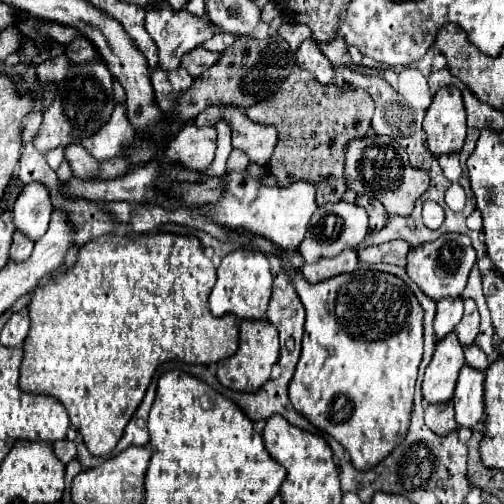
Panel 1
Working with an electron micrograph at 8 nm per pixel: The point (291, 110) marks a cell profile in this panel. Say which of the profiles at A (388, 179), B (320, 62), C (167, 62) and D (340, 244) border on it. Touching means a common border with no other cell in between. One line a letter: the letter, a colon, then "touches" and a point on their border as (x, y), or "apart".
A: touches (344, 157)
B: touches (314, 76)
C: apart
D: touches (330, 202)

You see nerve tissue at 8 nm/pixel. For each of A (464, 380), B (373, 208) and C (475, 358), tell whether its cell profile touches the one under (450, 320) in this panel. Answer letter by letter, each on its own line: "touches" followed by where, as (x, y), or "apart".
A: apart
B: apart
C: apart

